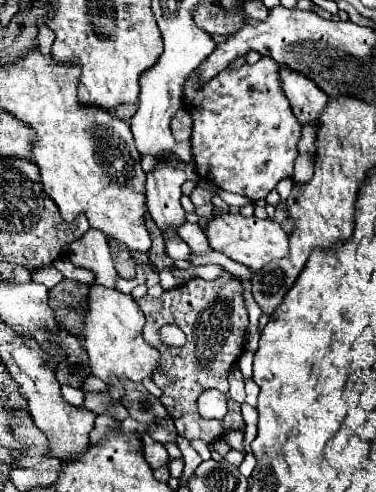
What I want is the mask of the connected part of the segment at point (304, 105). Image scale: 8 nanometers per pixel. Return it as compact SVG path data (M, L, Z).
M288 67L280 69L282 91L290 101L290 107L298 119L298 123L318 123L318 115L326 105L328 97L314 87L312 79L300 75L298 71L290 71Z

